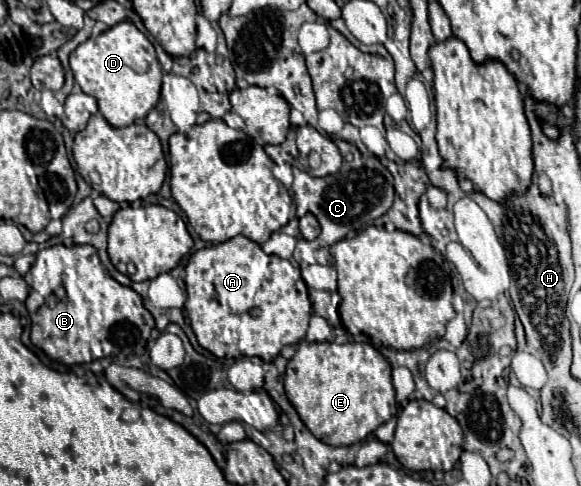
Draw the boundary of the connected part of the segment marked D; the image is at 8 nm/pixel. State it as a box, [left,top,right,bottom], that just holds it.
[71,21,163,127]

